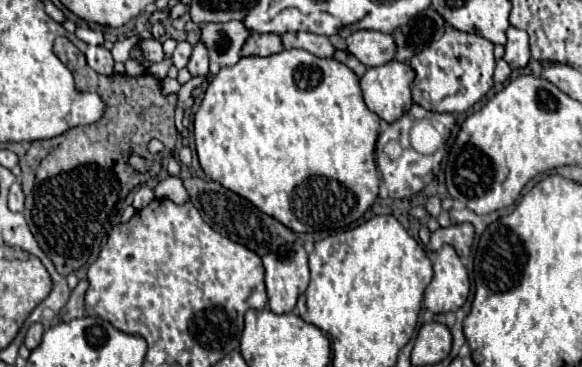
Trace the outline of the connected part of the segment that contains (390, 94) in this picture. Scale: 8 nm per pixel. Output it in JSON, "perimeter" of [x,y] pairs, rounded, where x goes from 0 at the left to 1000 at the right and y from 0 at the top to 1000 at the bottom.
{"perimeter":[[[674,163],[649,185],[632,185],[619,213],[629,289],[663,332],[680,332],[708,294],[708,223],[715,202],[694,169]]]}

